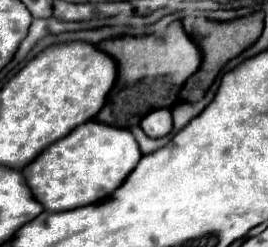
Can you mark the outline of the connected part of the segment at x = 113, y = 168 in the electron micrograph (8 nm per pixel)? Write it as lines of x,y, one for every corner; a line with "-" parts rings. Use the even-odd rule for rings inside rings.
96,121
82,123
64,139
52,143
22,169
22,175
38,203
42,203
44,211
58,213
70,211
76,207
92,205
108,195
112,195
126,175
138,165
142,153
134,135
126,129
114,129

